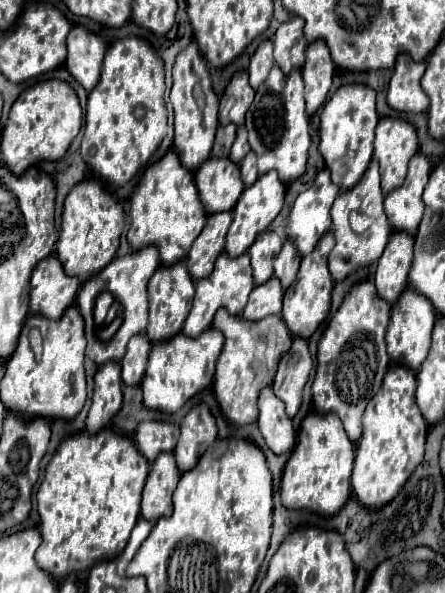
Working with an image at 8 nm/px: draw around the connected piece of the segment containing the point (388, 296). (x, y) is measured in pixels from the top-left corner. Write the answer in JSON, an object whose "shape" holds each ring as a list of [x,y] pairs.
{"shape":[[[392,233],[376,269],[378,297],[390,305],[398,301],[402,289],[408,287],[408,271],[412,265],[414,237],[408,233]]]}

